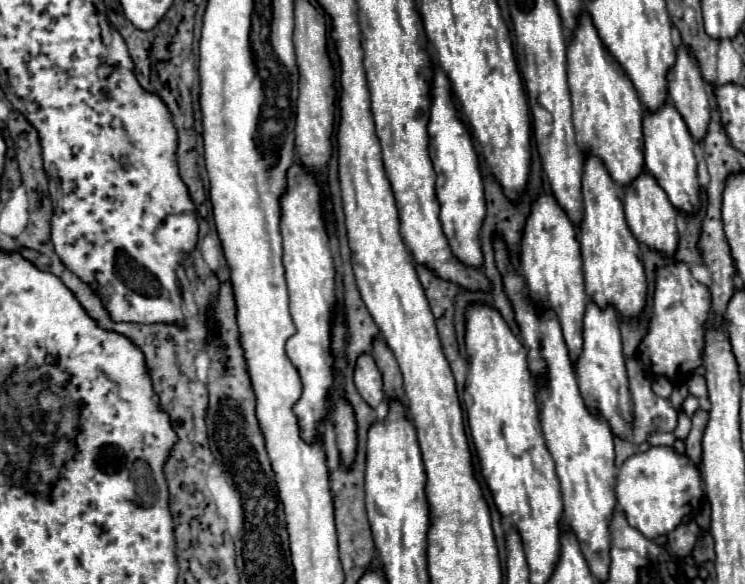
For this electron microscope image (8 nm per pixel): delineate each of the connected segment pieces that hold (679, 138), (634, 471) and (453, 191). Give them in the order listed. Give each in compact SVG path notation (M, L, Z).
M664 102L658 110L646 110L642 120L644 130L644 166L668 194L670 202L686 212L694 212L700 206L700 186L696 182L696 156L694 140L688 126L672 102Z
M652 446L646 452L630 456L620 472L616 484L616 500L624 510L630 526L638 528L646 538L672 532L684 516L700 512L704 500L704 482L698 466L670 446Z
M436 70L432 82L432 116L428 124L428 134L430 134L430 158L438 174L436 198L440 202L440 224L454 256L468 266L480 266L482 252L478 242L478 230L486 214L484 186L478 168L478 156L472 146L472 136L468 134L466 126L458 120L450 100L450 92L452 88L448 78L440 70Z

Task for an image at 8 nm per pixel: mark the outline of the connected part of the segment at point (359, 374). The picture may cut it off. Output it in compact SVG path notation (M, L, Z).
M362 354L356 360L356 370L354 370L354 382L360 392L360 396L376 408L384 400L384 390L382 390L382 374L370 354Z

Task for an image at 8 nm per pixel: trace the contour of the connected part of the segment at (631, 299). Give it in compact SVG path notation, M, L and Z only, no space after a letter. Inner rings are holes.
M588 154L584 158L582 174L582 222L578 240L582 248L582 272L586 294L600 308L612 304L620 316L638 316L646 304L646 276L640 258L640 244L630 232L620 200L620 190L610 178L604 162Z

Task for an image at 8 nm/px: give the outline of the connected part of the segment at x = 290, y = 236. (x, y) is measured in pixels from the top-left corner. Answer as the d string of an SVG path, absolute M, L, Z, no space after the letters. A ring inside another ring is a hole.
M294 164L288 170L288 190L282 196L282 238L284 238L284 268L286 268L286 280L288 280L288 290L290 290L290 314L296 324L296 334L286 342L286 352L292 364L298 368L304 392L298 404L294 406L294 412L300 420L302 428L302 438L306 442L312 442L316 436L316 428L322 418L328 414L328 390L332 386L332 354L328 350L330 344L330 324L332 324L332 304L336 302L336 272L334 272L334 260L330 252L330 240L326 236L326 224L324 224L324 214L322 214L322 198L320 198L320 186L318 182L304 172L298 164Z

